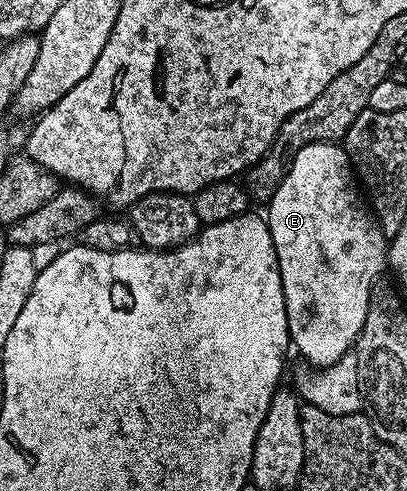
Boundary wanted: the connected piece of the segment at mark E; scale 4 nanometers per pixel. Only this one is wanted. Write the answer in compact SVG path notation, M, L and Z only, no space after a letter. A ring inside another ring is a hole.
M312 142L303 148L299 148L299 152L293 157L293 161L289 163L289 171L283 176L279 188L275 188L275 192L269 197L267 209L269 209L269 214L267 213L269 231L271 232L271 240L275 244L277 267L283 284L285 315L289 321L289 341L292 349L298 350L310 362L310 367L322 368L333 365L343 355L354 349L357 337L361 335L363 320L369 311L369 297L373 291L373 283L382 277L381 269L384 271L387 266L387 239L384 232L381 231L381 225L373 217L358 183L355 181L353 168L349 164L349 158L345 155L344 145L336 142Z

